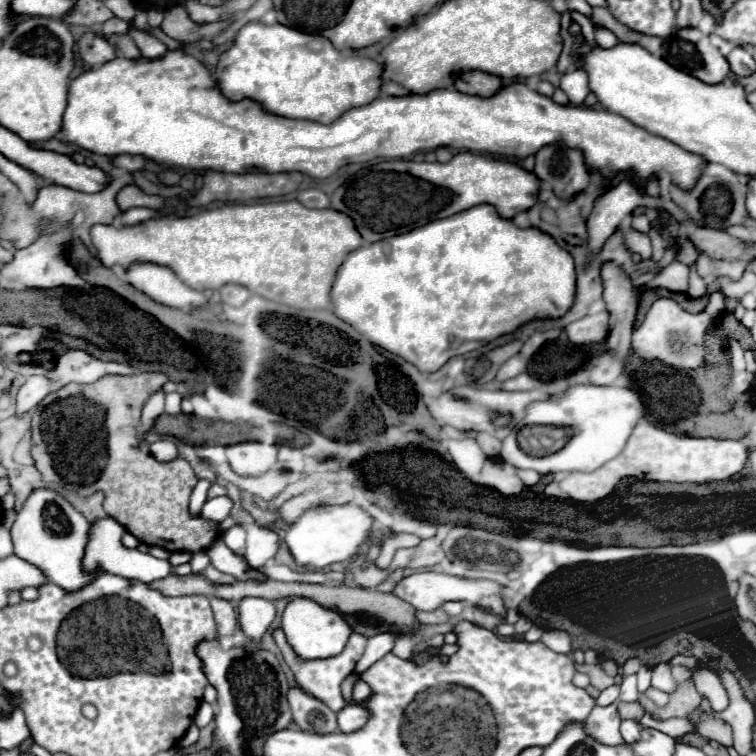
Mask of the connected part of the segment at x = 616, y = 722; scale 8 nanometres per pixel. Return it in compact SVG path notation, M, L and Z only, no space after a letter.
M596 705L588 719L584 721L586 733L590 733L596 741L604 745L624 745L624 739L620 735L622 719L616 709L616 705L600 707Z

